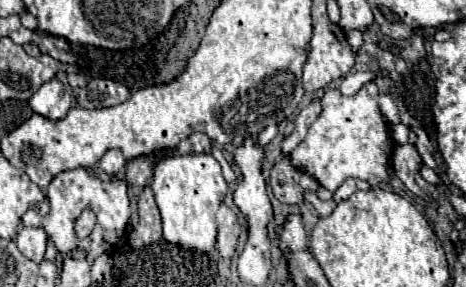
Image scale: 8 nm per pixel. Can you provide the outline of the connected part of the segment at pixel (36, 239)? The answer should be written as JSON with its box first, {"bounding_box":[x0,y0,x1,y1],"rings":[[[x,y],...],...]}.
{"bounding_box":[17,228,47,262],"rings":[[[21,228],[17,236],[17,248],[21,250],[23,256],[31,258],[33,262],[41,262],[45,256],[45,244],[47,244],[47,234],[43,228]]]}

